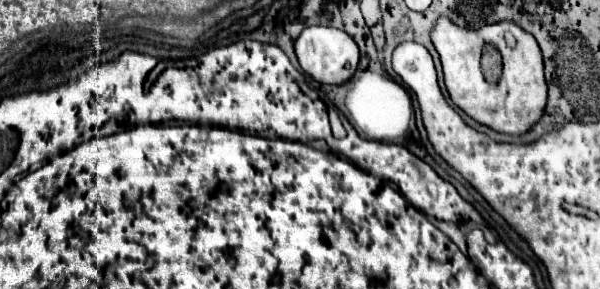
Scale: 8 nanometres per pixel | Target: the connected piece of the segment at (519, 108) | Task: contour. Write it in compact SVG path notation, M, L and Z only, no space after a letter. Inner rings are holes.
M437 18L431 40L441 56L447 92L465 114L473 120L507 134L523 134L529 130L543 114L547 102L547 82L543 76L543 56L539 44L523 28L515 26L511 20L501 20L495 24L481 26L477 30L467 30L455 26L449 18ZM483 42L493 42L503 56L503 74L497 84L489 84L481 72L479 58Z

